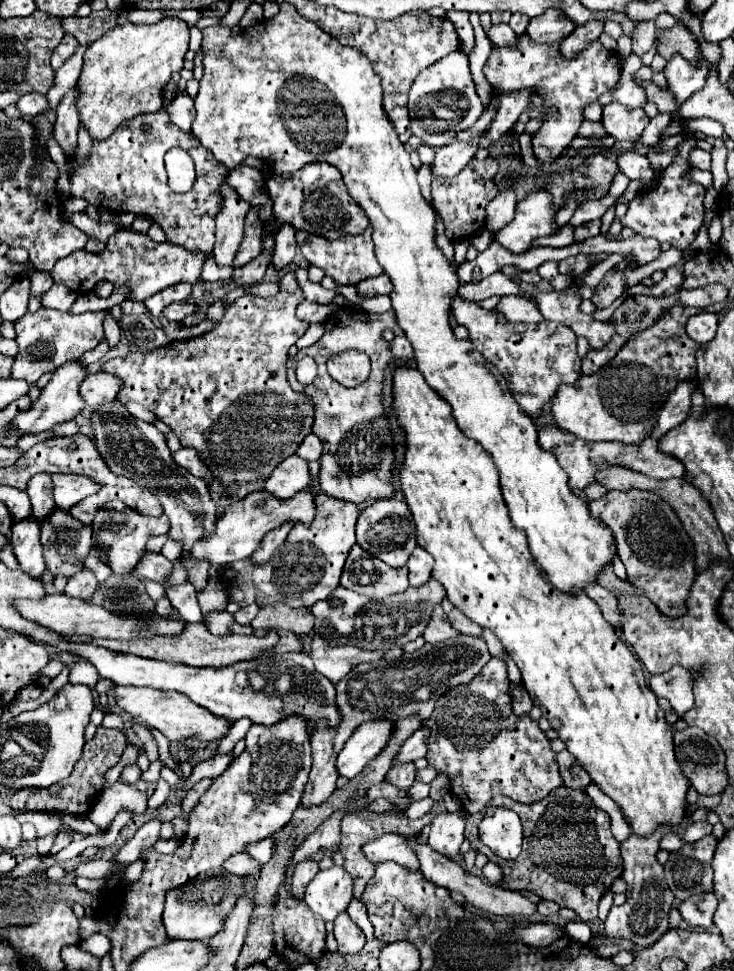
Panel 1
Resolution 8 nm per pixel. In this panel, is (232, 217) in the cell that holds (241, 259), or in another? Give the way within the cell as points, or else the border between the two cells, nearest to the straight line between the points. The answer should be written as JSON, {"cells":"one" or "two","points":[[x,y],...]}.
{"cells":"two","points":[[231,265],[232,261],[235,259],[235,254],[239,249],[240,241],[243,237],[245,216],[252,207]]}

